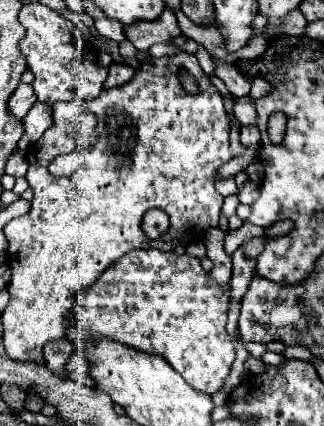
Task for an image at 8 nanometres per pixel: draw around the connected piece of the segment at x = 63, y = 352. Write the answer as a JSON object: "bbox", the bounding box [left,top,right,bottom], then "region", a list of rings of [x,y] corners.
{"bbox":[44,338,74,378],"region":[[[60,338],[54,342],[48,342],[44,346],[44,360],[46,360],[46,368],[60,376],[60,378],[70,378],[70,372],[66,368],[70,356],[74,354],[74,344],[70,342],[70,338]]]}

